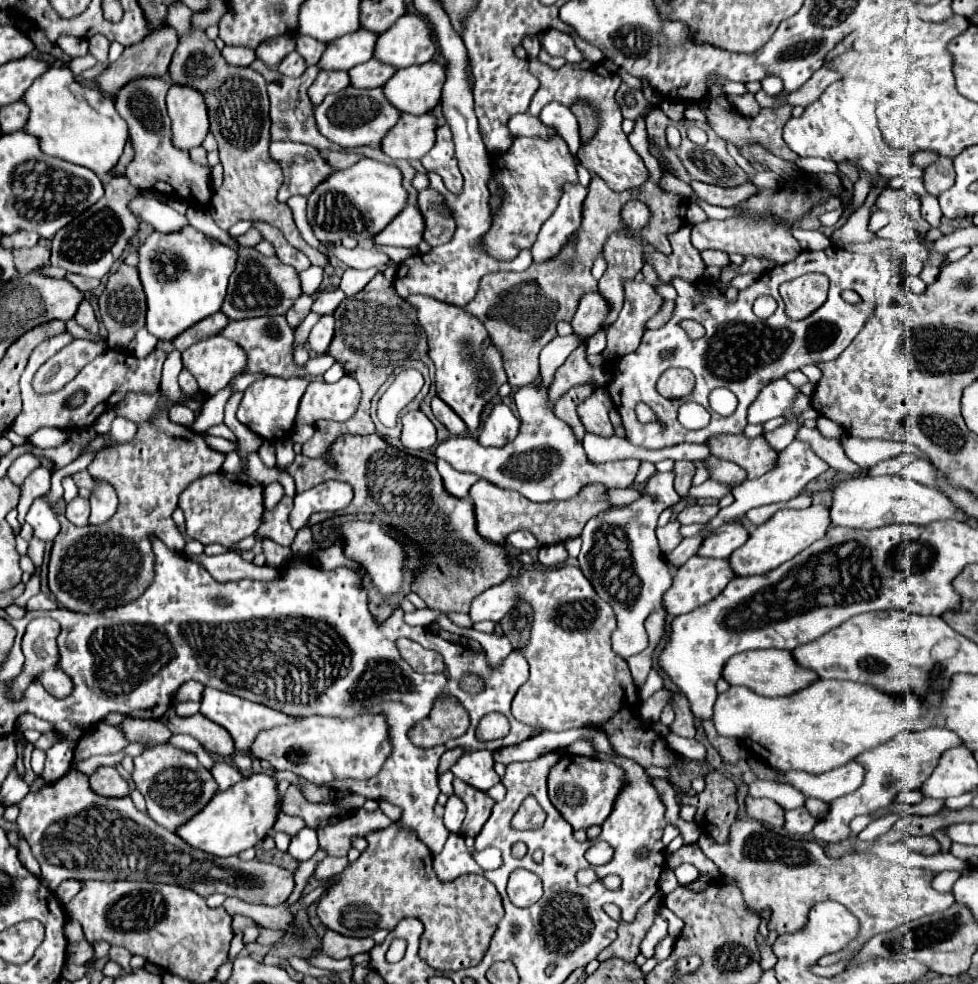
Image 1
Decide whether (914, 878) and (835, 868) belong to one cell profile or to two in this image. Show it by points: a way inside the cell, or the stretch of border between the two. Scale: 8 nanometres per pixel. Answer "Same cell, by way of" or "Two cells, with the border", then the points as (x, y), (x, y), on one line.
Same cell, by way of (845, 864)

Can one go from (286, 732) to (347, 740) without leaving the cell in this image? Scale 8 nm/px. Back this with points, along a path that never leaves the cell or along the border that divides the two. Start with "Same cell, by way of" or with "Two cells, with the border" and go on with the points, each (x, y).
Same cell, by way of (316, 737)

